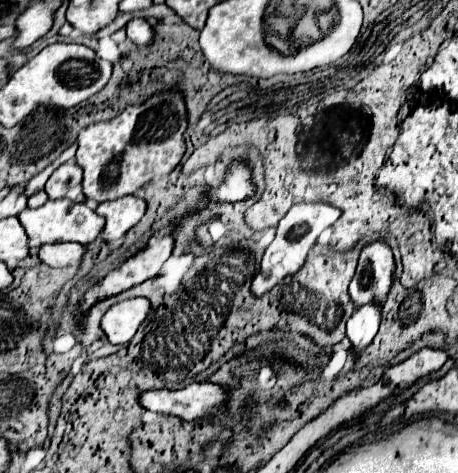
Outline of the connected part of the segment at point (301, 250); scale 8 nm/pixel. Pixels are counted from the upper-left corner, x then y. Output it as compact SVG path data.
M315 202L315 204L297 204L293 206L279 222L279 228L277 228L277 234L275 234L275 240L269 244L269 248L265 250L263 254L263 260L261 260L261 268L257 272L257 276L253 278L251 282L251 294L253 296L263 296L267 294L273 286L277 286L283 278L287 276L295 276L303 264L305 264L305 258L307 258L307 252L311 250L311 246L317 242L319 234L329 228L337 218L341 216L341 212L329 204L321 204L321 202Z

